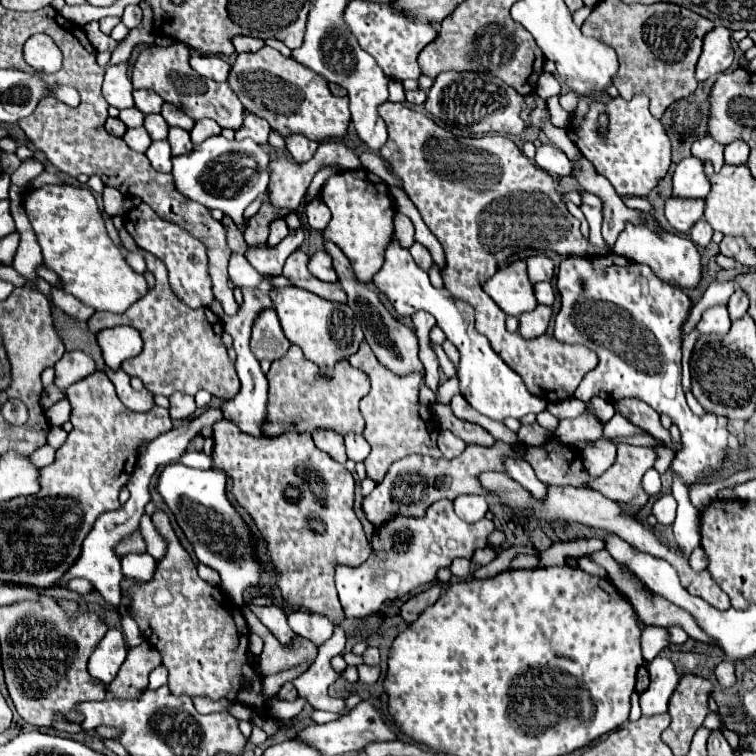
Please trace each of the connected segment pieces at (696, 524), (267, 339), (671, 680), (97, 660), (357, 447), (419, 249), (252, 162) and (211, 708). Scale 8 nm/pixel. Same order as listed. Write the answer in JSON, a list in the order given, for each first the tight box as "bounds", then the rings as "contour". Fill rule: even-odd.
[{"bounds":[672,479,700,557],"contour":[[[674,479],[672,495],[678,501],[676,521],[672,525],[674,537],[676,537],[676,543],[680,545],[680,551],[688,557],[692,549],[700,547],[700,513],[692,507],[688,499],[688,489],[682,487],[678,479]]]},{"bounds":[250,311,290,361],"contour":[[[266,311],[266,315],[258,317],[258,323],[254,323],[250,347],[260,361],[276,361],[286,355],[286,351],[290,349],[290,341],[282,333],[278,315],[274,311]]]},{"bounds":[640,657,680,715],"contour":[[[656,657],[648,663],[650,687],[640,695],[644,715],[658,715],[668,711],[668,701],[680,681],[674,663],[666,657]]]},{"bounds":[88,629,128,689],"contour":[[[110,629],[92,651],[88,661],[88,671],[94,679],[102,681],[104,687],[108,689],[108,685],[112,683],[112,679],[116,677],[120,669],[120,663],[126,659],[126,655],[128,655],[128,649],[126,649],[122,631]]]},{"bounds":[344,433,370,463],"contour":[[[350,433],[350,435],[344,437],[344,441],[346,441],[346,453],[348,453],[350,461],[358,463],[358,461],[364,461],[370,455],[370,445],[362,435]]]},{"bounds":[410,243,432,271],"contour":[[[414,243],[414,245],[410,247],[410,253],[412,253],[414,261],[418,263],[418,267],[422,267],[424,271],[430,269],[430,265],[432,265],[432,255],[430,255],[430,251],[426,251],[426,247],[422,247],[420,243]]]},{"bounds":[172,135,270,221],"contour":[[[222,135],[208,137],[198,145],[198,151],[190,151],[190,155],[172,157],[172,175],[176,181],[176,189],[192,199],[202,203],[208,209],[224,211],[232,221],[240,219],[244,209],[258,197],[268,191],[270,183],[270,155],[268,151],[254,143],[252,139],[244,141],[228,141]]]},{"bounds":[192,697,230,713],"contour":[[[194,697],[192,699],[194,707],[198,713],[216,713],[216,711],[224,711],[228,709],[230,703],[226,703],[224,699],[222,701],[212,701],[212,699],[206,699],[206,697]]]}]

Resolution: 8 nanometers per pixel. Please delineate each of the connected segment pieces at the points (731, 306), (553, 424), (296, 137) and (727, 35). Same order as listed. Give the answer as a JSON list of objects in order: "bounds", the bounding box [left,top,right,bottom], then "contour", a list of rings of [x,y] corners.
[{"bounds":[728,287,748,321],"contour":[[[738,287],[734,293],[732,293],[732,297],[730,297],[730,301],[728,301],[728,311],[730,311],[730,319],[734,321],[734,319],[740,319],[746,311],[748,311],[748,295]]]},{"bounds":[536,410,559,433],"contour":[[[544,410],[537,415],[536,422],[546,430],[553,433],[558,426],[559,420],[547,410]]]},{"bounds":[286,133,318,163],"contour":[[[294,133],[294,135],[288,135],[288,137],[286,137],[286,149],[288,149],[288,153],[290,153],[298,163],[308,161],[308,159],[314,155],[316,147],[318,147],[318,143],[312,141],[312,139],[308,139],[306,135]]]},{"bounds":[696,27,734,81],"contour":[[[716,27],[706,35],[702,55],[696,65],[696,79],[706,81],[712,75],[726,71],[734,60],[734,51],[730,46],[731,31],[724,27]]]}]

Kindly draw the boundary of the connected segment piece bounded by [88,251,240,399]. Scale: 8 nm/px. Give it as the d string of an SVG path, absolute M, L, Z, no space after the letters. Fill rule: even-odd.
M146 251L140 253L144 253L146 257L148 271L152 271L156 277L156 287L134 307L130 307L126 315L110 315L104 311L96 311L88 323L90 331L98 333L106 327L116 325L130 325L140 331L144 349L138 357L126 359L122 363L122 369L130 377L138 377L152 395L170 397L174 391L196 395L200 389L204 389L214 397L234 399L234 395L240 391L240 381L234 363L230 361L228 351L222 343L224 327L220 317L216 317L210 309L190 309L186 303L182 303L170 289L164 263L146 255Z

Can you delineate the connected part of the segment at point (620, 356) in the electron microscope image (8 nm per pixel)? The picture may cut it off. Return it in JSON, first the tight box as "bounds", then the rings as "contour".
{"bounds":[554,253,730,487],"contour":[[[610,253],[606,257],[592,257],[592,259],[590,257],[564,259],[558,269],[558,291],[562,295],[562,309],[556,315],[554,337],[562,343],[582,343],[582,345],[594,347],[594,351],[600,357],[598,367],[590,371],[586,379],[582,379],[574,397],[586,403],[592,397],[602,397],[610,403],[624,399],[624,397],[636,397],[636,399],[646,401],[660,415],[668,415],[672,423],[680,427],[682,445],[684,445],[672,463],[672,473],[678,475],[686,487],[694,483],[710,481],[714,473],[722,471],[724,461],[728,457],[728,449],[730,449],[728,445],[730,433],[726,427],[720,427],[718,417],[714,413],[702,415],[702,417],[694,415],[686,405],[684,391],[680,385],[680,371],[682,371],[680,369],[680,341],[682,341],[680,327],[690,311],[688,295],[660,281],[650,271],[650,267],[622,259],[616,253]]]}

